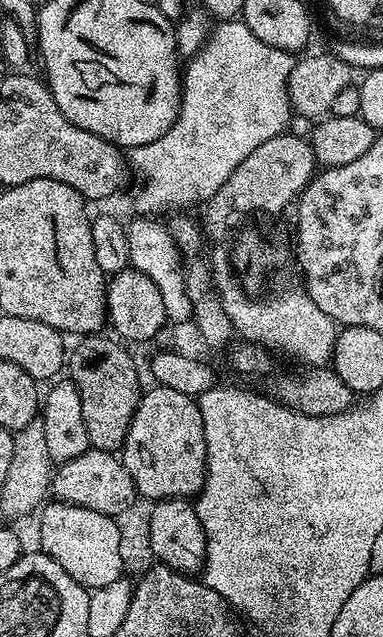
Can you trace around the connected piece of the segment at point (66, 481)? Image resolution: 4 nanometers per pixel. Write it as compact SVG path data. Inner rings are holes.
M90 448L83 456L67 460L56 467L51 494L56 501L91 508L100 514L119 515L135 502L133 481L116 453Z

